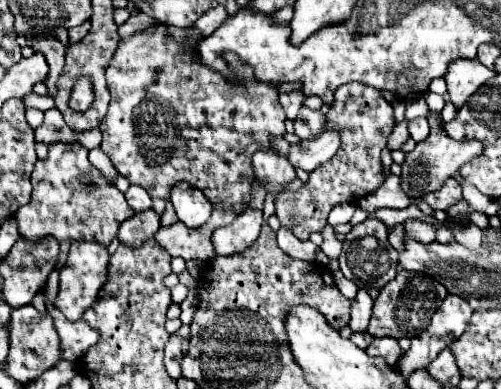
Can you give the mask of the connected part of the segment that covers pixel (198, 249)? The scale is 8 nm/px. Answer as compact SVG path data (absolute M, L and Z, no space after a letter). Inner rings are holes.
M213 208L213 214L209 222L205 222L199 228L187 228L183 222L175 222L169 228L159 228L155 240L163 250L167 250L171 256L181 256L183 260L213 260L215 250L211 246L211 234L215 228L225 226L237 218L231 210L217 210Z

